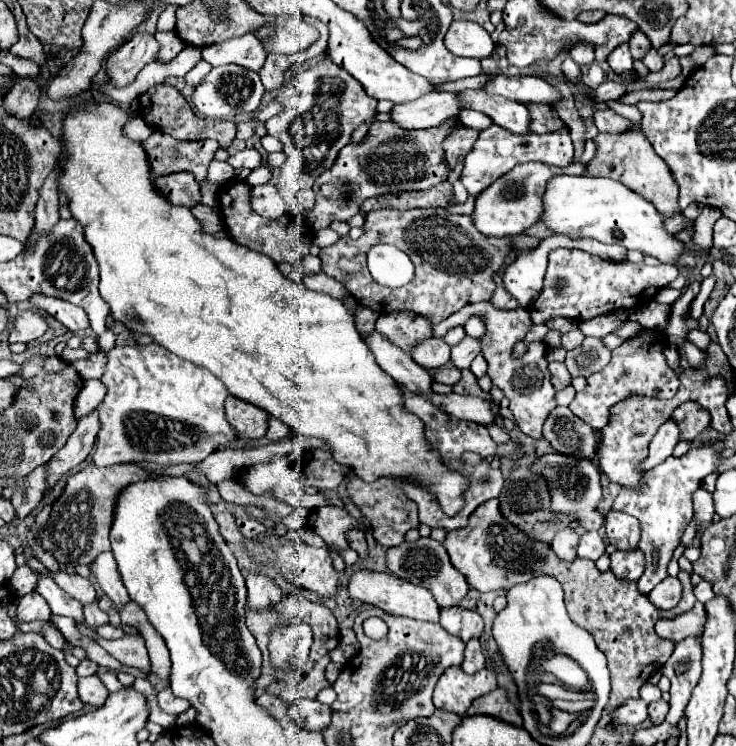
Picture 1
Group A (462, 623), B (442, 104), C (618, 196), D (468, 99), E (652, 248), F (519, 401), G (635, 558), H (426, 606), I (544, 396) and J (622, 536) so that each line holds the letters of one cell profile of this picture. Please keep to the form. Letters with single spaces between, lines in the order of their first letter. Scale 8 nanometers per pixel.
A
B
C E
D
F I
G
H
J

